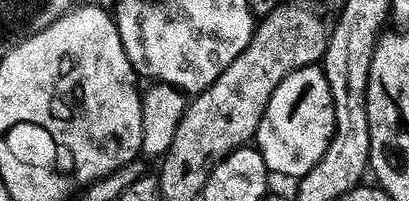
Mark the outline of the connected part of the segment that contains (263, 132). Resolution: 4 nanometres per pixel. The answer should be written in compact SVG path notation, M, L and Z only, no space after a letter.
M318 65L294 70L277 84L269 104L261 116L261 124L253 139L272 175L284 174L298 180L308 174L325 156L335 131L335 105L331 89Z

